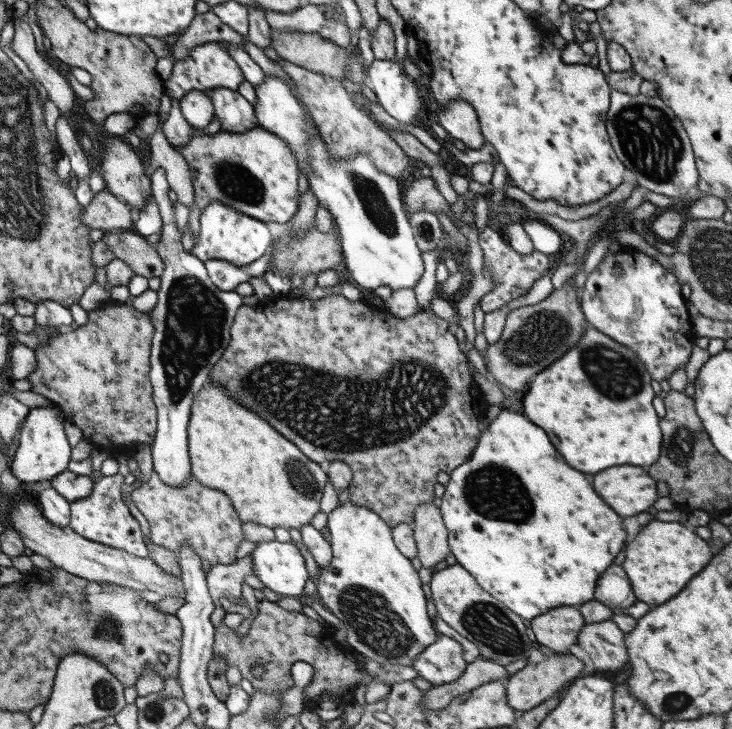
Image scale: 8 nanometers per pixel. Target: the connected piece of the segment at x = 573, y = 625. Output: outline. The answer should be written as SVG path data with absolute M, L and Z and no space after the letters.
M563 606L539 614L531 618L529 624L537 644L547 646L555 654L569 654L569 646L577 644L577 636L583 626L585 618L573 606Z

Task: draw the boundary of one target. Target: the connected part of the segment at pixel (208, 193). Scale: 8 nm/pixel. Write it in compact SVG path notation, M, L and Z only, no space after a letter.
M255 128L245 134L217 132L209 136L193 136L191 142L179 148L187 164L191 166L191 180L195 192L195 204L205 208L213 200L231 206L233 210L257 218L261 222L291 222L299 210L299 174L295 152L289 144L267 132L265 128Z

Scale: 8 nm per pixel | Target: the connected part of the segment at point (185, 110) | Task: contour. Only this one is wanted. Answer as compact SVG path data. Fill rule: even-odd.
M189 90L183 98L179 98L181 118L193 128L207 128L215 120L215 110L207 92Z

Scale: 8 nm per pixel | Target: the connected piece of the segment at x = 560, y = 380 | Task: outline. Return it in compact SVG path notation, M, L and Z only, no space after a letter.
M587 326L581 336L581 342L573 346L567 354L563 354L557 362L539 372L533 382L525 388L525 396L521 396L523 416L535 426L543 428L553 448L561 454L561 458L575 470L585 474L601 472L609 466L649 466L657 460L659 448L663 442L663 434L659 430L659 420L653 412L651 400L655 398L651 386L651 376L645 370L643 362L633 354L633 350L621 346L599 330Z

